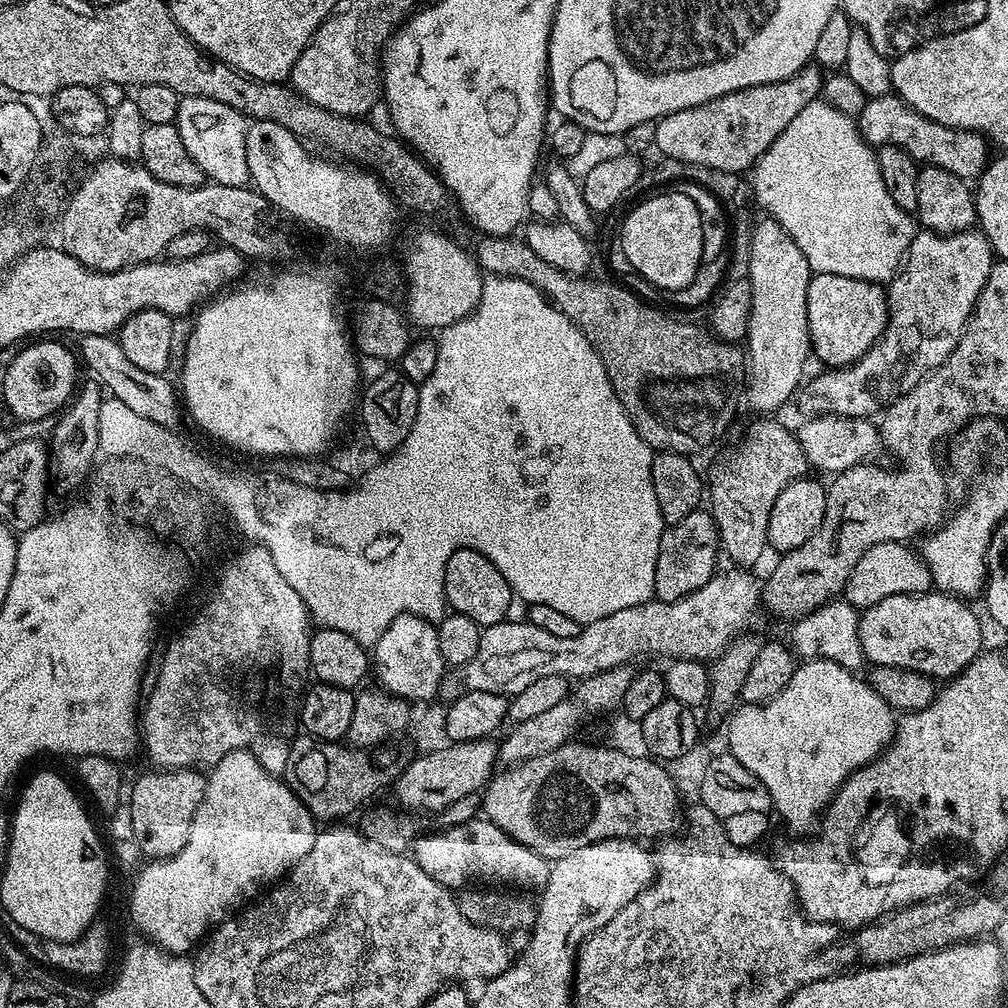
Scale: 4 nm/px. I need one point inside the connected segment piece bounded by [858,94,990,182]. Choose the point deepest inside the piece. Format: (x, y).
(887, 119)

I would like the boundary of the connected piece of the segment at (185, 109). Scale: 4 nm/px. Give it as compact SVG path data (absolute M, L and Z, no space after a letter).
M185 96L181 97L174 123L186 152L197 162L211 183L242 188L251 181L245 148L248 122L240 112L224 102Z

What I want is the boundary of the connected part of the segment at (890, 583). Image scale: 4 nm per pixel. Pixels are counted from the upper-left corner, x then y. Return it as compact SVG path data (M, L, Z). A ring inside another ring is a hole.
M878 542L878 546L870 546L870 550L858 558L854 570L850 570L842 596L857 610L863 610L882 602L882 598L910 596L927 592L932 587L928 563L915 547L904 542Z

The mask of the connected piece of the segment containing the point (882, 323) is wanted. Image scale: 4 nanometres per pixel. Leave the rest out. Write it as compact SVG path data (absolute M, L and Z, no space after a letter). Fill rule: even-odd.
M815 273L810 282L810 290L806 294L806 310L808 311L808 342L811 351L821 360L821 365L829 369L844 368L854 363L862 354L872 349L873 344L883 337L884 328L888 324L888 297L879 283L858 278L846 278L842 274Z

